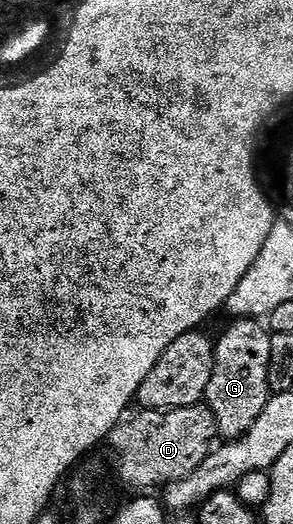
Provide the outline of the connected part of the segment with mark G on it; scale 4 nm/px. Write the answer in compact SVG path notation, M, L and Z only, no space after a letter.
M237 318L231 323L216 341L212 374L203 397L216 420L218 435L225 440L237 439L246 433L266 408L271 395L269 330L255 318Z

